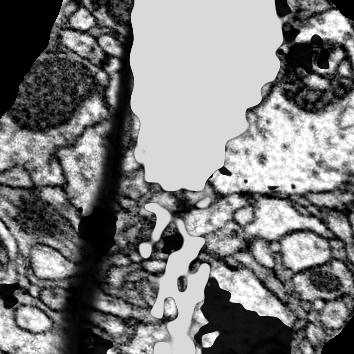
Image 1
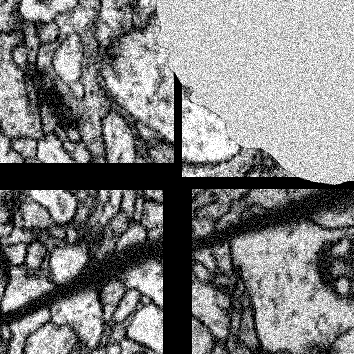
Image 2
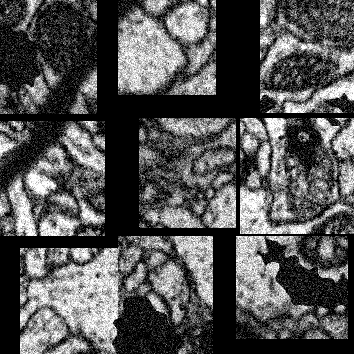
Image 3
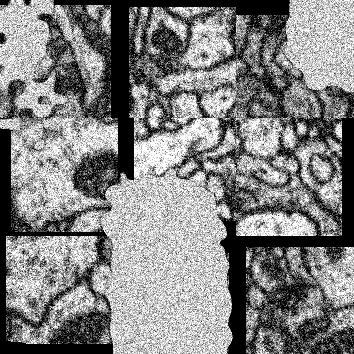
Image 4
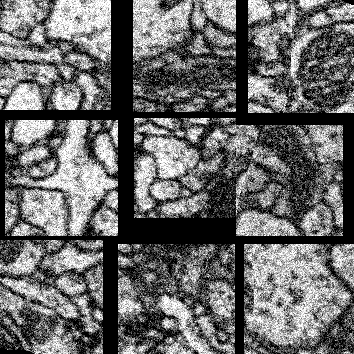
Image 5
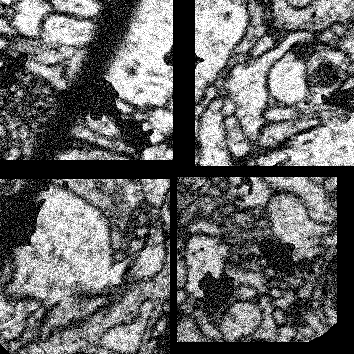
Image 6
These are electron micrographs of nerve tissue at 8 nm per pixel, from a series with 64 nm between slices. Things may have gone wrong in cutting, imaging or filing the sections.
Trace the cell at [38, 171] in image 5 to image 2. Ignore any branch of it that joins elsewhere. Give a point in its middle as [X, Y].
[112, 292]

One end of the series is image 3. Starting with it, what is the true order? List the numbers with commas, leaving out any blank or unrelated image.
3, 1, 6, 2, 4, 5

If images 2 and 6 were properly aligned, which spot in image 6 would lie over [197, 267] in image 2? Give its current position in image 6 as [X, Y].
[229, 114]

